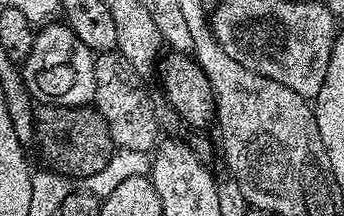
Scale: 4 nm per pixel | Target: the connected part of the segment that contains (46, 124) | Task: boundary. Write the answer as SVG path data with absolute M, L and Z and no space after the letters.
M44 105L34 109L34 135L38 149L51 170L66 177L94 177L116 154L104 115L90 105Z

